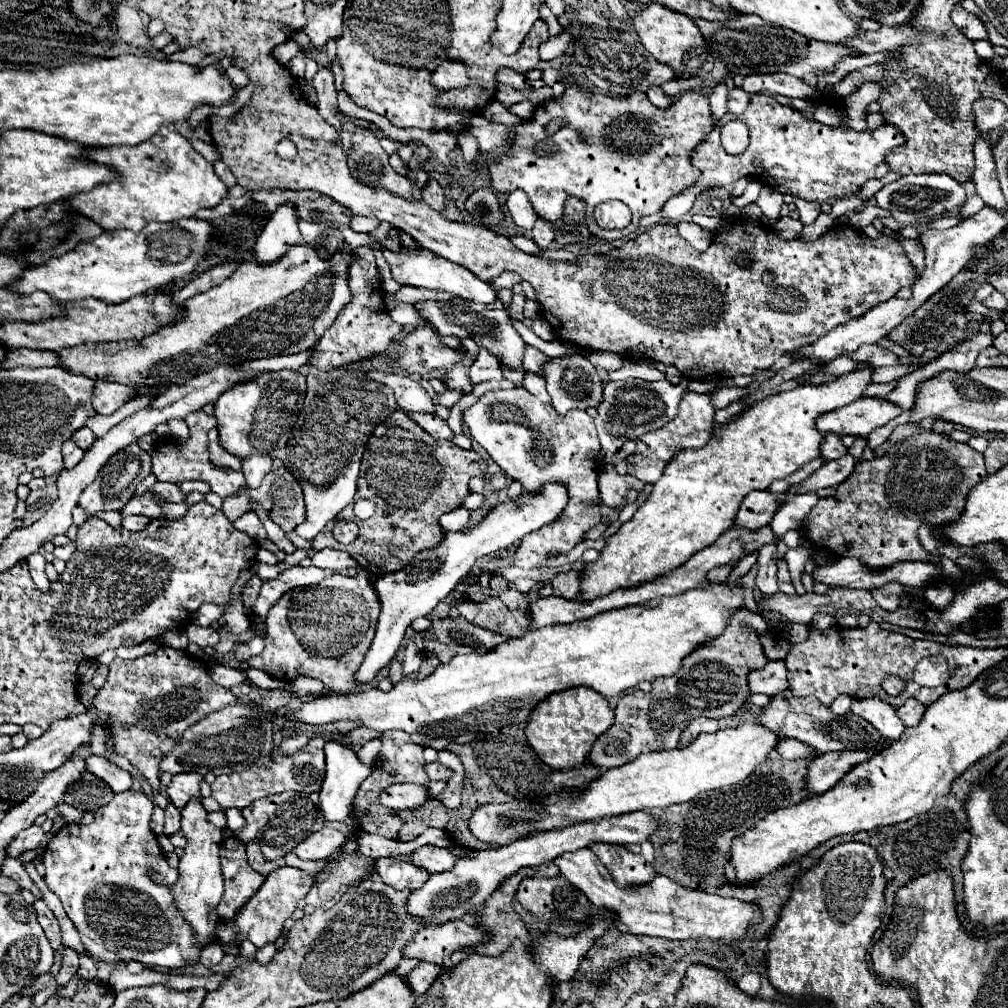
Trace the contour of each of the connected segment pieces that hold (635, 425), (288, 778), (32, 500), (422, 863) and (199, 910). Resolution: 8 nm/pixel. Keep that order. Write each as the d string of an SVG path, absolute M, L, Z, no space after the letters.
M638 378L609 381L603 387L602 402L596 408L598 416L594 418L594 426L596 426L598 438L600 438L600 452L592 458L596 462L602 460L602 464L610 464L612 456L622 448L622 444L626 440L636 440L642 434L662 428L666 422L670 422L678 412L682 394L686 394L686 392L712 394L718 388L720 388L720 384L716 380L696 380L696 382L682 380L682 383L677 385L671 384L666 379L655 382L647 382Z
M312 736L302 750L288 756L282 754L278 746L274 746L268 756L260 758L260 762L250 766L246 772L218 776L210 788L212 788L212 798L218 800L222 810L228 810L228 808L242 810L258 798L266 798L270 794L278 794L286 790L304 792L304 794L318 792L322 786L322 780L324 780L324 740L322 736Z
M48 484L44 490L36 490L36 492L30 492L28 500L26 500L26 516L24 516L24 526L30 526L34 524L50 506L52 502L58 498L58 488L56 484Z
M422 846L412 852L412 864L418 868L424 868L430 874L452 870L454 856L450 854L448 848L438 848L438 846Z
M192 798L182 810L182 832L188 838L184 848L184 856L180 858L180 882L174 886L174 900L182 916L192 924L194 934L202 946L212 942L212 930L218 920L216 906L224 892L222 870L220 870L220 844L222 844L222 830L208 822L208 812L202 806L202 798Z

